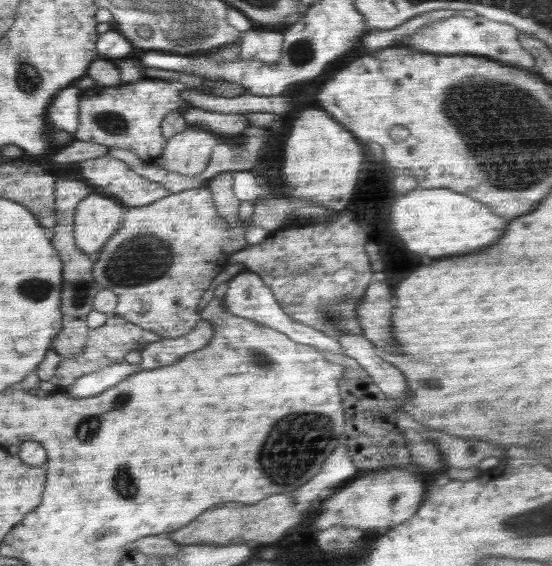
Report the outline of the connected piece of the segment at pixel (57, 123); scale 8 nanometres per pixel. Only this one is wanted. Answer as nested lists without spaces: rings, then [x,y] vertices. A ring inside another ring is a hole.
[[[67,86],[60,90],[47,112],[47,124],[55,130],[74,133],[79,122],[79,95],[83,89]]]

